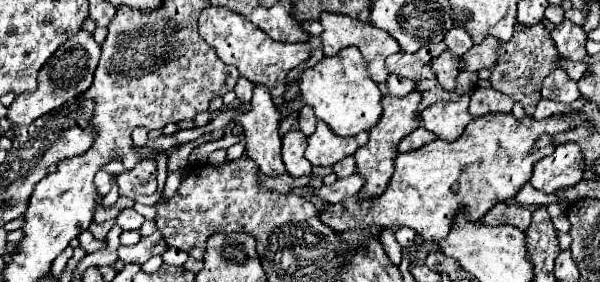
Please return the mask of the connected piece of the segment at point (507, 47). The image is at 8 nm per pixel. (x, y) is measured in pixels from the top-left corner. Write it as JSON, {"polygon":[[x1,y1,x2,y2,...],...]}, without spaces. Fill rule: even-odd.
{"polygon":[[543,22,533,26,515,24,513,38,509,42,501,42,497,50,497,62,491,72,491,88,507,94,515,102,521,102,527,114,535,112,537,102,541,100,541,82,551,70,555,70,555,58,557,50,553,48,553,40,549,36,549,30]]}

